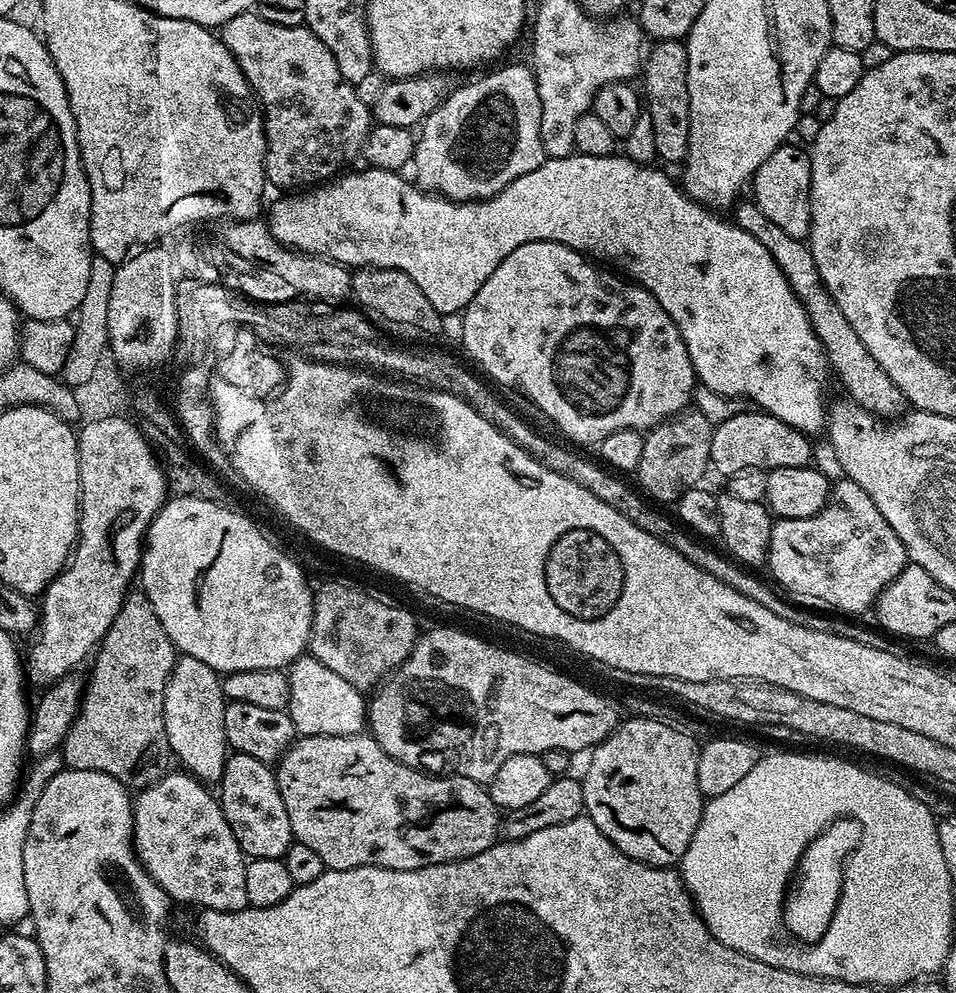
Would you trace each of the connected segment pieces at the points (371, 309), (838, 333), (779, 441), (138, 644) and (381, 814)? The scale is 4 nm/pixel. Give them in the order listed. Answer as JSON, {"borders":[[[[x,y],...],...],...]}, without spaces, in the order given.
{"borders":[[[[357,268],[351,273],[351,295],[356,296],[355,303],[367,313],[378,315],[386,320],[398,333],[406,336],[420,337],[422,332],[438,331],[444,318],[434,306],[427,301],[422,290],[405,272],[396,268]]],[[[744,199],[735,205],[734,223],[742,230],[746,230],[746,234],[754,234],[754,238],[758,238],[758,242],[762,242],[762,246],[766,246],[766,250],[770,250],[770,258],[774,258],[774,262],[778,262],[782,274],[786,274],[794,294],[804,303],[804,309],[810,318],[814,334],[824,347],[824,355],[828,357],[835,379],[837,376],[841,386],[848,391],[845,393],[857,404],[861,404],[867,412],[881,418],[903,413],[906,404],[902,390],[898,390],[898,386],[894,386],[894,382],[890,382],[886,370],[882,370],[882,366],[878,366],[878,362],[874,362],[870,350],[866,350],[866,346],[862,346],[862,338],[858,338],[858,334],[854,334],[850,322],[846,322],[846,314],[842,314],[842,310],[838,310],[838,302],[834,302],[834,298],[826,290],[826,286],[814,266],[814,258],[807,243],[790,238],[790,234],[786,234],[786,230],[782,230],[782,226],[770,222],[770,218],[766,218],[766,214],[762,214],[762,210],[758,210],[756,203],[751,199]]],[[[737,410],[734,415],[721,424],[715,425],[710,438],[710,464],[721,472],[724,478],[734,475],[738,470],[763,468],[771,470],[782,466],[809,467],[812,460],[812,444],[807,435],[774,418],[763,410],[744,412]]],[[[129,591],[124,605],[95,649],[91,661],[92,681],[89,684],[87,681],[80,712],[71,730],[64,736],[62,753],[65,765],[78,770],[105,772],[125,786],[147,786],[165,775],[169,767],[170,749],[164,721],[164,695],[177,655],[176,644],[166,634],[158,614],[154,614],[154,606],[150,606],[143,591]]],[[[371,734],[358,736],[300,736],[293,739],[284,755],[275,761],[274,771],[282,802],[286,802],[286,814],[290,814],[290,826],[297,844],[310,846],[322,858],[325,869],[350,870],[358,866],[378,866],[390,870],[418,870],[435,864],[449,864],[451,860],[465,860],[474,854],[482,854],[491,844],[497,843],[502,832],[502,812],[492,800],[492,793],[479,780],[451,774],[429,774],[398,762],[382,750]]]]}

